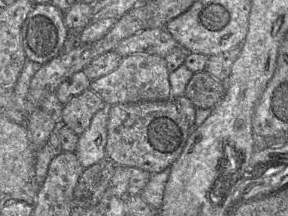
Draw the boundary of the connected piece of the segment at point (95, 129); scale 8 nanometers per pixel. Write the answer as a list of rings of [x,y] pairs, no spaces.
[[[108,107],[97,111],[88,128],[79,135],[75,154],[84,169],[106,157]]]

